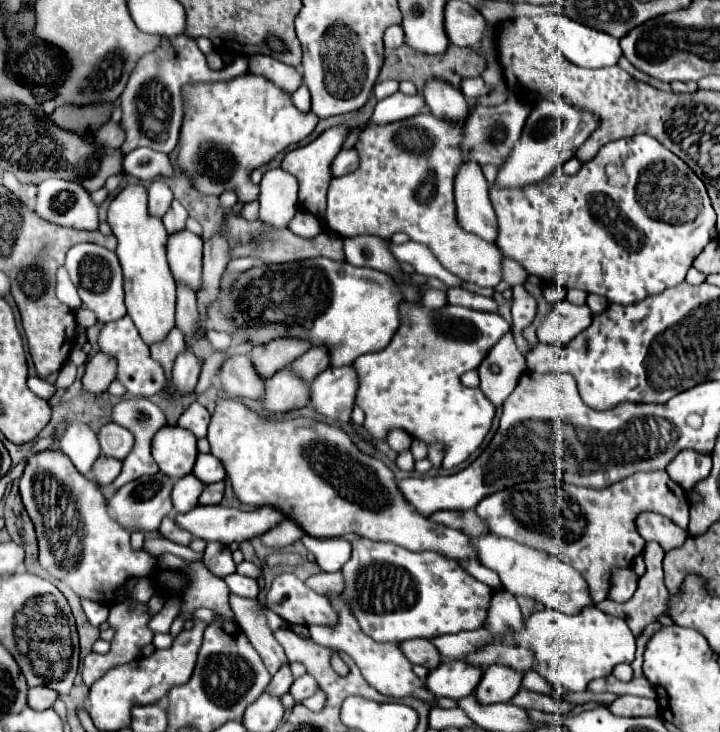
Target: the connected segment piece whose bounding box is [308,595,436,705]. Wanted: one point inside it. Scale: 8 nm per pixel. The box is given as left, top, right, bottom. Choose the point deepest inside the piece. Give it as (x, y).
(383, 665)

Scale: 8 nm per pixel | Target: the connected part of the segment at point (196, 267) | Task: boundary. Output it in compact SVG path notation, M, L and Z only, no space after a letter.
M180 231L168 239L168 263L174 281L190 287L194 293L202 289L202 239L190 231Z

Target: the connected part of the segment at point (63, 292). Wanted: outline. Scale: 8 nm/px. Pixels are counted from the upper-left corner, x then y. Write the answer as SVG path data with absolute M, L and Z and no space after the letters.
M64 267L58 269L58 275L56 275L56 293L58 293L58 299L64 305L68 305L70 309L78 309L82 305L78 293L76 293L76 287L70 283L68 271Z

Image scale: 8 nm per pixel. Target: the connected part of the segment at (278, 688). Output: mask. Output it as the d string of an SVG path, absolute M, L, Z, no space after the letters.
M286 663L282 669L278 669L278 673L272 677L272 681L270 681L270 685L268 685L268 693L272 693L272 695L278 695L278 697L282 697L288 689L290 689L290 685L292 685L292 681L294 681L294 677L292 677L292 671L290 671L290 663Z

